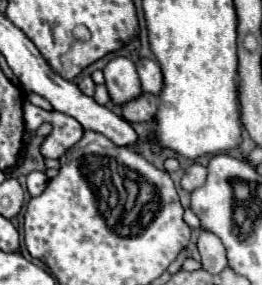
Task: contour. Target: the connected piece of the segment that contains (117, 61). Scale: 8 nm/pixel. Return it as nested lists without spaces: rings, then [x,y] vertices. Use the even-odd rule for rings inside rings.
[[[122,56],[112,58],[104,68],[104,78],[106,78],[106,88],[110,92],[110,98],[118,106],[142,94],[136,66],[128,58]]]

